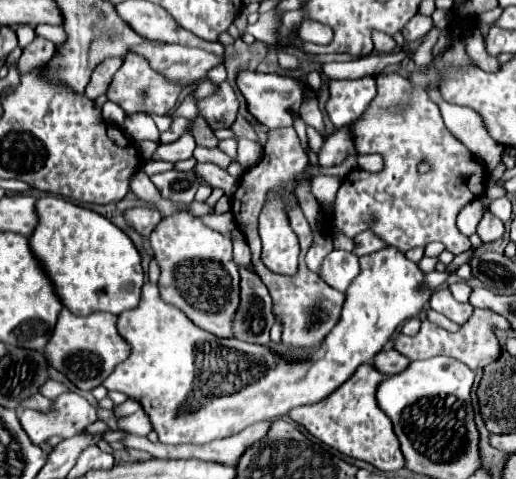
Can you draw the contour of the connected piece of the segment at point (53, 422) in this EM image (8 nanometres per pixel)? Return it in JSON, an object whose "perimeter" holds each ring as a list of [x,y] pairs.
{"perimeter":[[[67,391],[53,399],[53,409],[47,413],[25,409],[19,413],[19,421],[25,427],[29,439],[35,445],[45,443],[49,437],[71,437],[81,433],[89,423],[97,421],[95,407],[81,395]]]}

